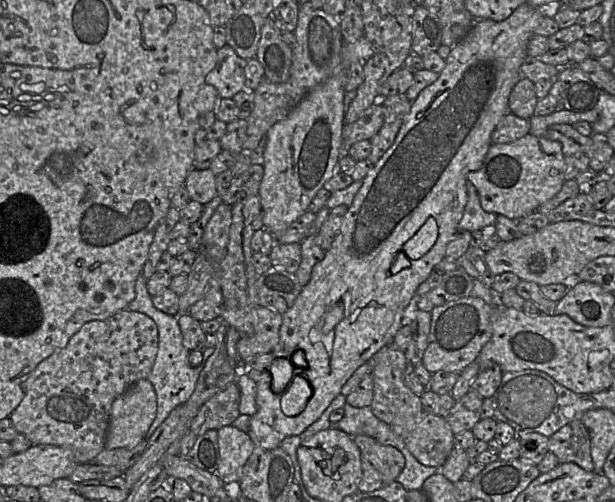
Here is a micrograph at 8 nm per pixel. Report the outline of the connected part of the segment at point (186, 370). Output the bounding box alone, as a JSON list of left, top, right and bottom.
[126,274,214,437]

